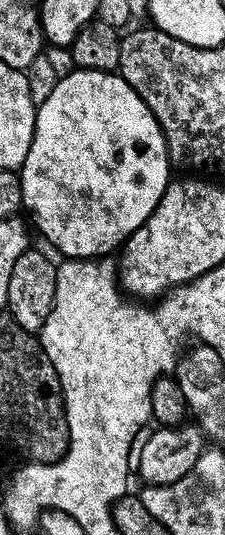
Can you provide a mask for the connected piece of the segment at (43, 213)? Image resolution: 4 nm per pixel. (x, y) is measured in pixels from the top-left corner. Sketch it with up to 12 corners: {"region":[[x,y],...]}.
{"region":[[116,72],[37,106],[21,199],[65,259],[124,246],[171,180]]}

